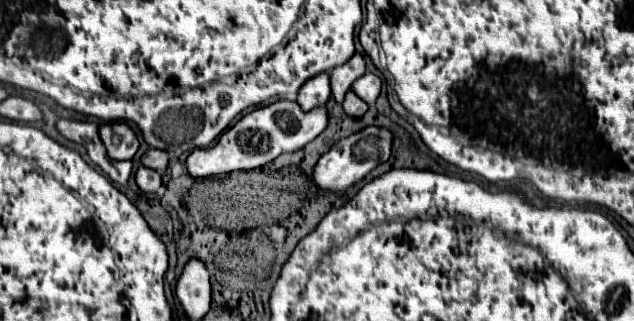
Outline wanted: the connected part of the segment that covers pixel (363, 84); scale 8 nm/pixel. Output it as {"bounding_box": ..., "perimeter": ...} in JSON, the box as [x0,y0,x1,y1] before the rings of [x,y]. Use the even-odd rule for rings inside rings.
{"bounding_box":[351,72,381,104],"perimeter":[[[367,72],[367,74],[363,74],[361,78],[357,78],[351,88],[353,88],[353,92],[355,92],[359,98],[363,98],[367,104],[375,104],[375,100],[379,98],[379,92],[381,92],[381,80],[379,80],[375,74]]]}

